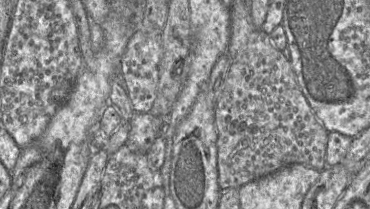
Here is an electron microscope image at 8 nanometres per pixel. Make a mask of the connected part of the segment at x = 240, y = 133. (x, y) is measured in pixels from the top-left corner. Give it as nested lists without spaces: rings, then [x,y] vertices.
[[[256,29],[249,37],[243,51],[236,57],[232,58],[231,65],[221,85],[221,90],[215,102],[214,122],[217,132],[218,184],[222,192],[228,188],[239,188],[248,182],[274,173],[277,170],[294,163],[308,165],[318,171],[322,171],[327,166],[326,148],[328,142],[328,131],[318,121],[303,92],[301,91],[290,61],[288,61],[282,51],[273,45],[270,35],[264,32],[262,29]]]

